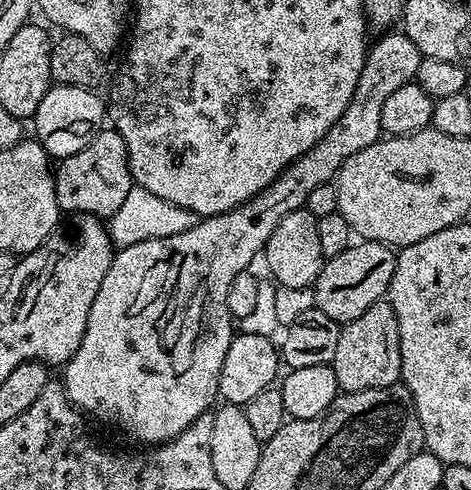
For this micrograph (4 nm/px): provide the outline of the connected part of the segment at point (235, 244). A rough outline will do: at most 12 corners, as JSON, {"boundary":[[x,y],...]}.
{"boundary":[[407,34],[370,43],[353,100],[245,204],[114,251],[76,410],[139,444],[216,405],[229,284],[415,81]]}

